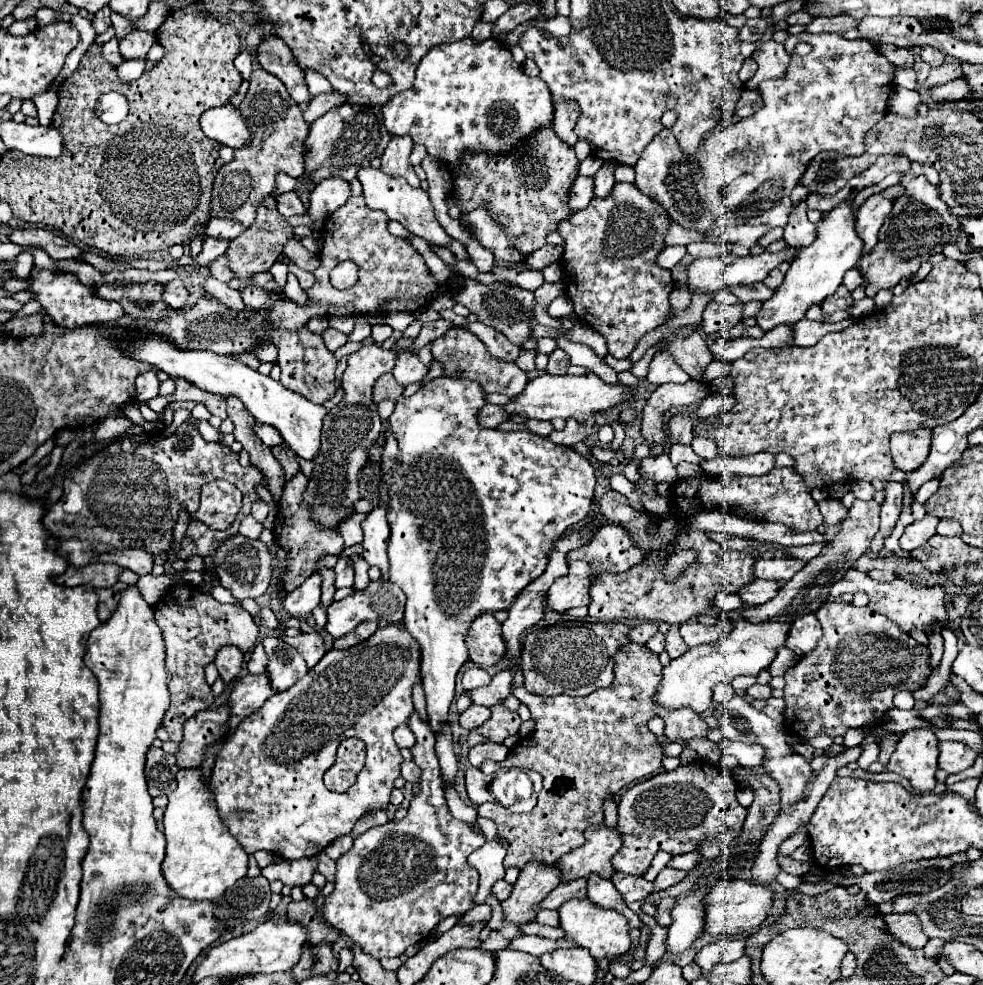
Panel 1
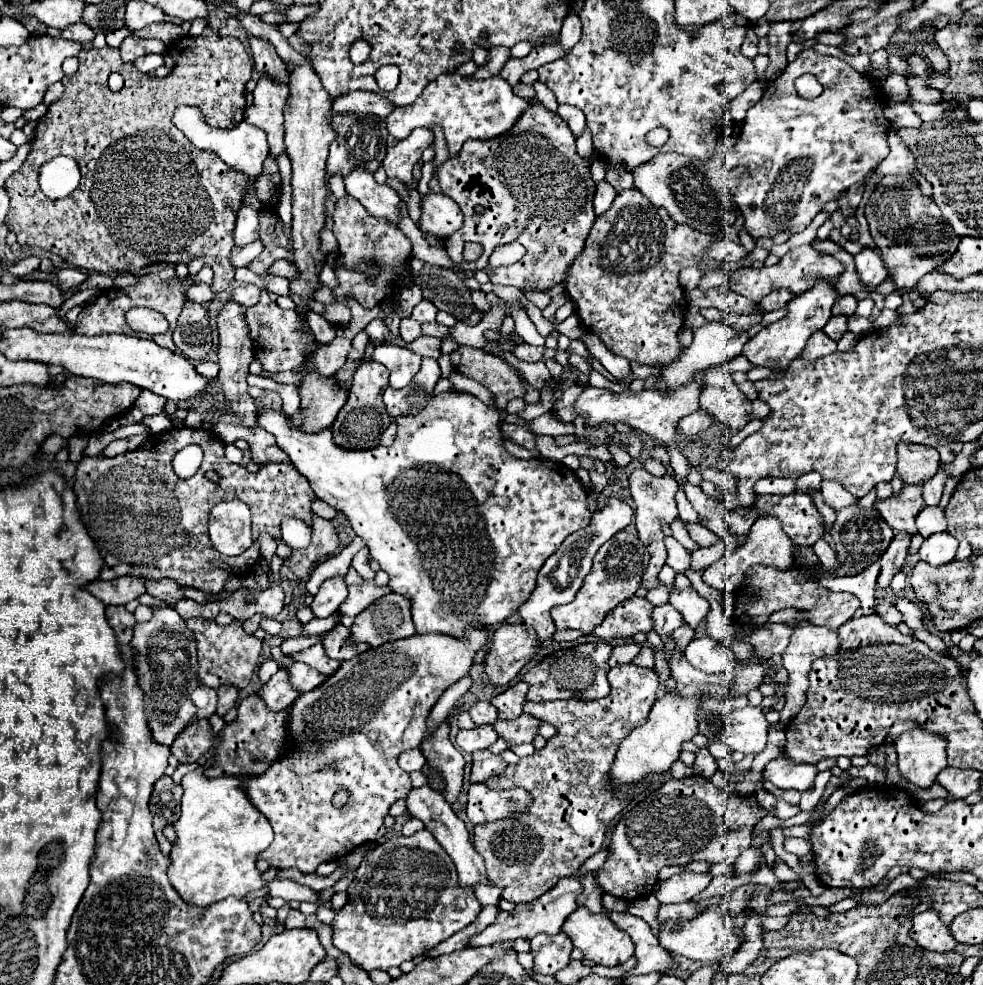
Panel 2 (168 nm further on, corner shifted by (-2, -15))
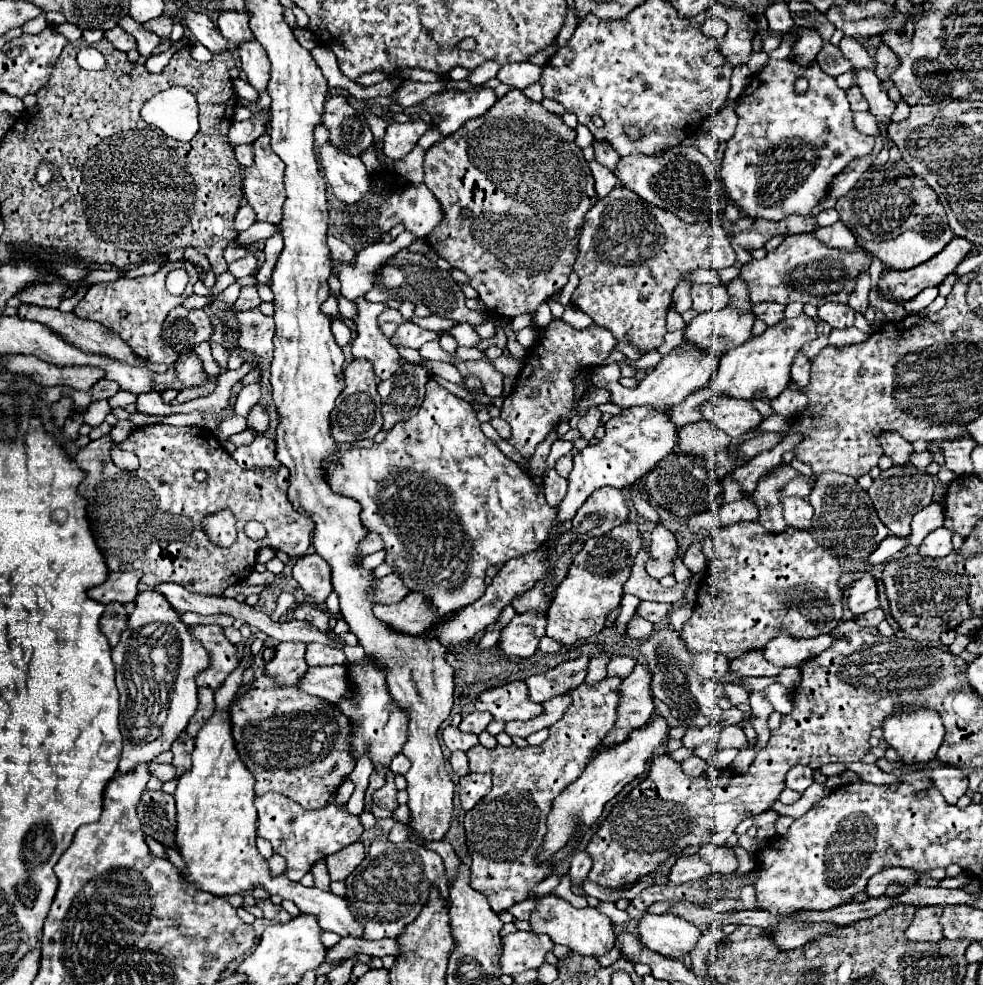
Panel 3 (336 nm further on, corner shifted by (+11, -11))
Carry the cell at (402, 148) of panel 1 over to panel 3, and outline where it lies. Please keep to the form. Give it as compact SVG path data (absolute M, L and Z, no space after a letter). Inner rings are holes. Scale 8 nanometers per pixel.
M414 120L406 124L390 124L384 136L384 154L392 160L404 158L420 140L420 136L430 126L424 120Z

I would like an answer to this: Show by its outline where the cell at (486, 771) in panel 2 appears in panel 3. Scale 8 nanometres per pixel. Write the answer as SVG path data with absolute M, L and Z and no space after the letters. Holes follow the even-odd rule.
M452 752L450 754L450 766L456 772L456 776L466 776L470 772L468 770L468 760L466 760L464 752Z

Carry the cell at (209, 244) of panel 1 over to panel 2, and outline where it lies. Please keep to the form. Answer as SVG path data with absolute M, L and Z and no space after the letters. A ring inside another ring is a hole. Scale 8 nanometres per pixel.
M255 240L253 244L243 246L243 248L233 248L233 252L231 252L231 264L233 264L233 268L247 266L253 258L257 258L257 256L259 256L259 252L261 252L261 250L263 250L261 240Z

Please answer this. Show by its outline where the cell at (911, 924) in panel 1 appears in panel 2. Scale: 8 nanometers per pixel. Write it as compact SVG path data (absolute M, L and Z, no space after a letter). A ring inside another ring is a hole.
M931 910L913 916L913 926L909 930L909 936L921 948L931 952L949 952L957 944L949 928L939 920L937 912L931 912Z

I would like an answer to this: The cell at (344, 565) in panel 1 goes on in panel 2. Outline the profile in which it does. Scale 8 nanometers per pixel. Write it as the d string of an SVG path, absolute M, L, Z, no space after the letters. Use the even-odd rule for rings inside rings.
M351 566L347 576L345 576L345 584L347 584L347 590L349 590L349 596L345 598L345 602L339 606L339 612L341 614L347 614L347 616L357 616L363 608L367 608L377 596L383 596L383 594L389 594L391 590L387 586L377 586L375 582L365 582L357 572L355 568Z

